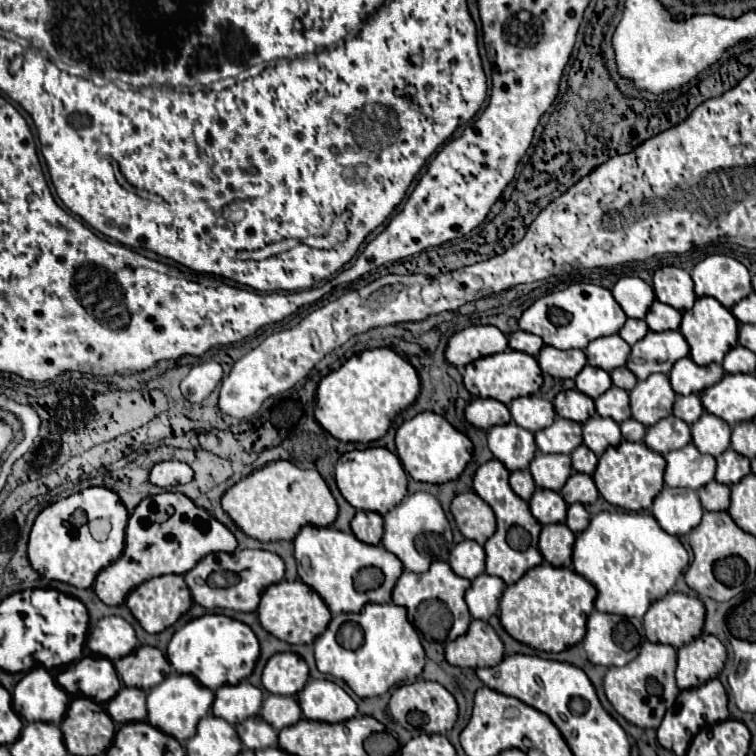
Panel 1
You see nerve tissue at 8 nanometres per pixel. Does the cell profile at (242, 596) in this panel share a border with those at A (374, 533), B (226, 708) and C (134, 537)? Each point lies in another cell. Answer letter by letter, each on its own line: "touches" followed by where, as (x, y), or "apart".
A: apart
B: apart
C: touches (209, 554)

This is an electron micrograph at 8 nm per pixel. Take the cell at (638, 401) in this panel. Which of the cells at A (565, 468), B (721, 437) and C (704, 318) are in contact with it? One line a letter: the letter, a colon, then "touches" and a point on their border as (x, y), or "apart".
A: apart
B: apart
C: apart

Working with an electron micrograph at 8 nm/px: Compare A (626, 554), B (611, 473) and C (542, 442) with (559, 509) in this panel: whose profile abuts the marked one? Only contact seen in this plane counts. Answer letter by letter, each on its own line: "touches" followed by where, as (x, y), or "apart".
A: apart
B: apart
C: apart

